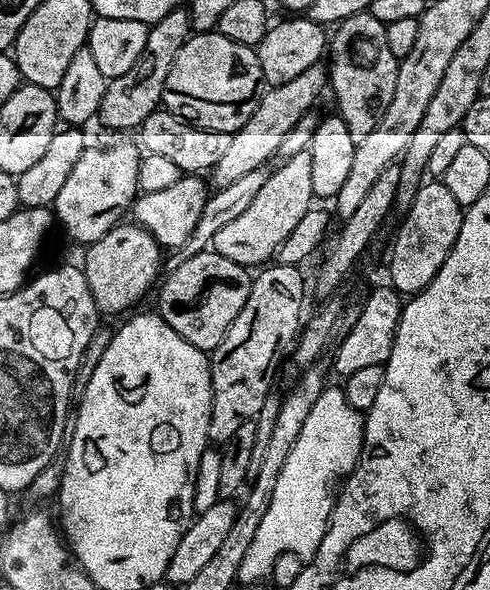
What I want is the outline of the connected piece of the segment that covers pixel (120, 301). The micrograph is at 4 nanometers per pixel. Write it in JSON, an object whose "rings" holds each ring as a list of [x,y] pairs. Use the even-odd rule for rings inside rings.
{"rings":[[[129,225],[113,226],[108,233],[100,236],[100,240],[89,243],[85,247],[86,259],[81,259],[80,262],[88,280],[88,288],[92,292],[92,300],[96,300],[99,311],[103,315],[122,313],[125,315],[133,311],[135,309],[133,306],[150,289],[151,291],[155,289],[164,270],[163,247],[159,246],[158,241],[142,226]],[[158,273],[160,273],[159,278]],[[154,281],[156,281],[155,286]],[[125,310],[130,311],[125,312]]]}

